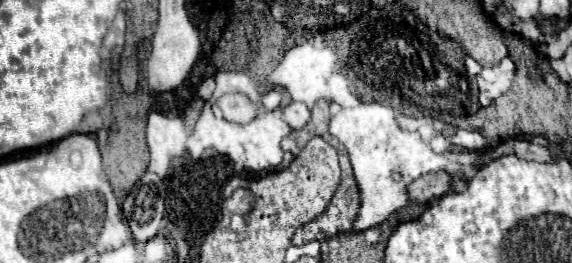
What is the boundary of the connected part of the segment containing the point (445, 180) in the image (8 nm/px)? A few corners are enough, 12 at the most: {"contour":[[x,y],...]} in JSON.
{"contour":[[426,173],[410,185],[408,193],[420,203],[446,195],[452,175]]}

